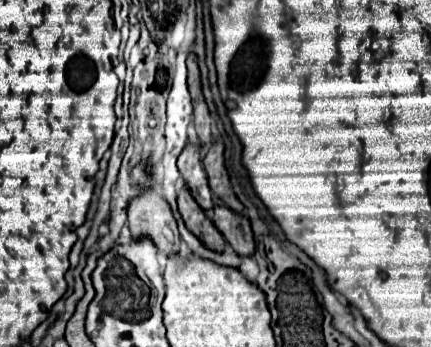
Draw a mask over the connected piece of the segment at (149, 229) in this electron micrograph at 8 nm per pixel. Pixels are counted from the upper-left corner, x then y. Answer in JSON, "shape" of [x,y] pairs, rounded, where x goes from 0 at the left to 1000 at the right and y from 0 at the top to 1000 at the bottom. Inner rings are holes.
{"shape":[[[343,548],[302,582],[297,657],[306,686],[348,686],[376,738],[413,732],[418,720],[408,634],[367,548]]]}

